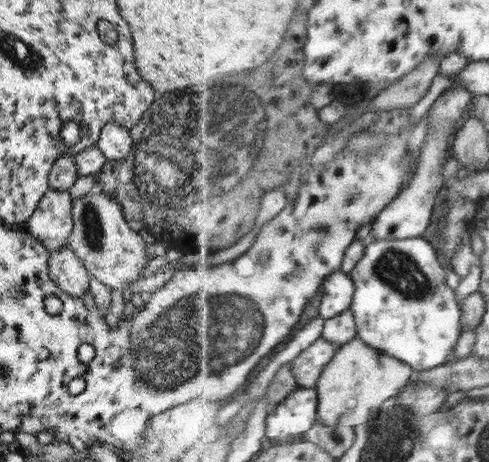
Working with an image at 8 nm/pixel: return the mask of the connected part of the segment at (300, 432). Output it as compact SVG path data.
M298 387L266 418L266 435L270 444L285 445L301 441L318 425L317 388Z

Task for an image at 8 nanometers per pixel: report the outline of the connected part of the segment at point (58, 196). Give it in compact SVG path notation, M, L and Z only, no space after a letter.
M49 189L26 220L26 230L48 251L67 247L71 234L72 202L68 191Z

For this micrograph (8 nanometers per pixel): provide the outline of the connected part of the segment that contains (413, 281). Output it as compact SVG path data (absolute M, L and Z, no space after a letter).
M423 238L376 239L366 242L364 255L351 270L350 276L356 286L350 309L355 312L359 339L363 339L371 348L377 348L383 354L407 362L415 372L438 369L447 362L464 329L463 312L455 291L447 284L445 268L441 266L433 244Z

